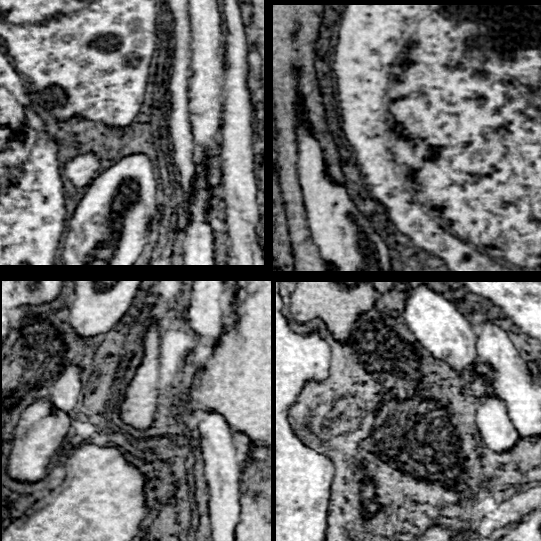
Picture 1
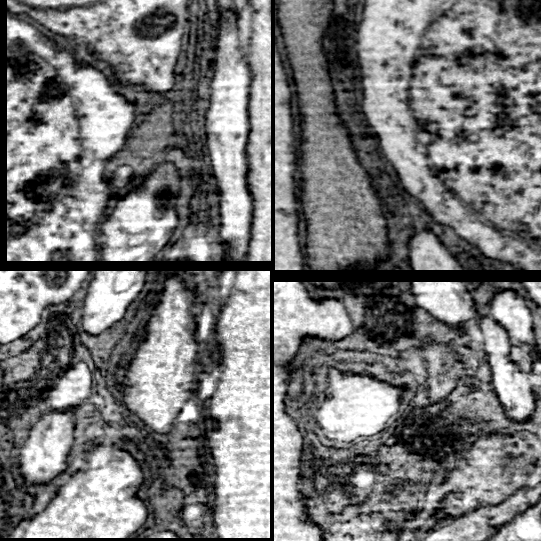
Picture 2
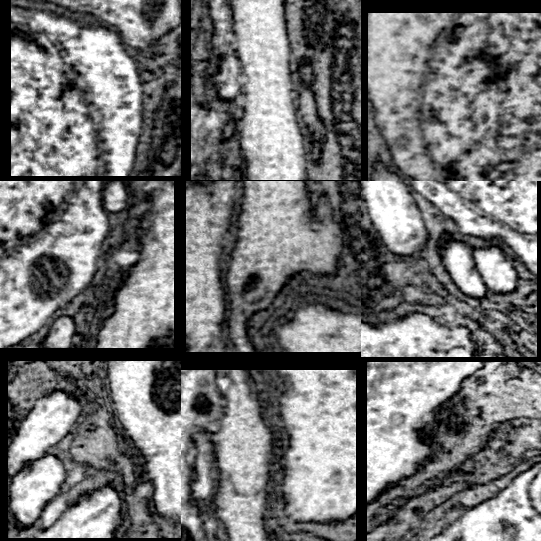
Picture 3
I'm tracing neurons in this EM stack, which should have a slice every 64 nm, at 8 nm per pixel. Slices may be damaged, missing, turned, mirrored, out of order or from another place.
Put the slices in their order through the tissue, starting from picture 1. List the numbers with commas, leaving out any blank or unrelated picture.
1, 2, 3

